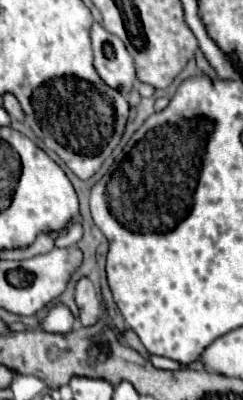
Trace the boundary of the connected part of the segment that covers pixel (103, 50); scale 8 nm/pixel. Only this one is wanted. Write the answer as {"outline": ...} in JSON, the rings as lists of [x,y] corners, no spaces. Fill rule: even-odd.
{"outline":[[[100,23],[92,25],[90,35],[94,49],[94,67],[98,75],[108,87],[120,91],[122,95],[128,95],[136,83],[136,67],[124,43],[116,35],[108,33]]]}

